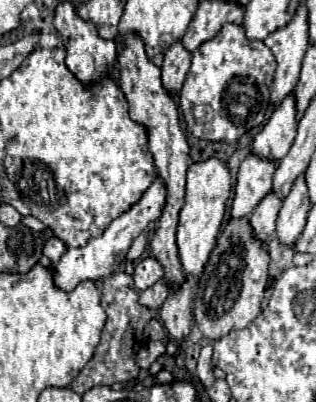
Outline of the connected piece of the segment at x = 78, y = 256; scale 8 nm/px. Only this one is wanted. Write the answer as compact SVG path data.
M157 177L151 183L151 187L143 193L143 197L135 205L131 205L131 209L127 209L125 213L121 213L117 219L111 221L111 225L105 229L105 233L101 237L91 239L85 247L67 249L65 251L61 261L57 265L53 265L53 269L57 271L55 285L59 289L71 291L71 289L75 289L85 279L97 281L97 279L103 279L103 277L109 277L111 273L115 273L117 267L121 267L121 263L125 261L127 251L129 251L133 239L149 227L149 221L157 221L161 217L165 201L167 201L167 189L165 189L165 183Z

